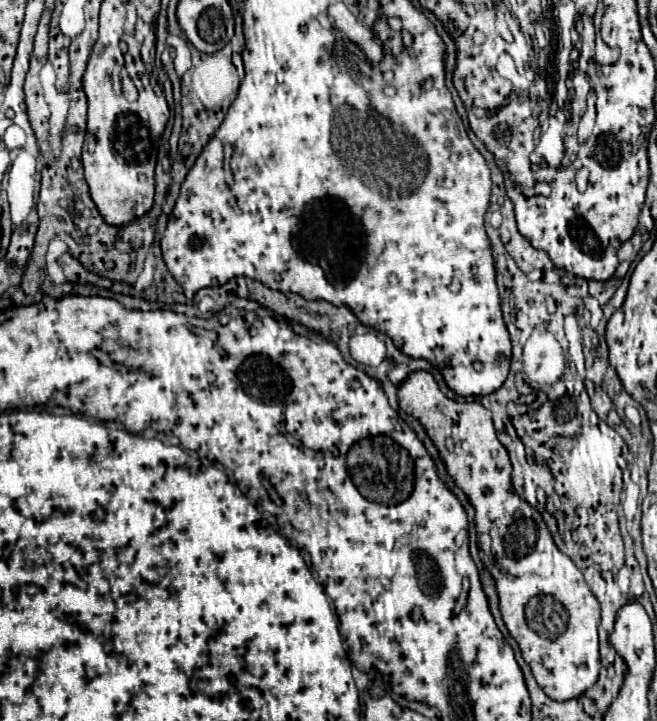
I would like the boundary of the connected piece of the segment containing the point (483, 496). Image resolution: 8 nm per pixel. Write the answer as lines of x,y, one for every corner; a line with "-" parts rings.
414,372
398,386
398,404
400,408
420,420
426,428
426,434
438,448
446,472
452,476
458,488
464,490
470,504
474,506
474,522
478,532
488,532
492,538
492,558
488,560
488,570
496,580
496,590
500,598
500,612
510,636
518,642
522,658
530,664
532,674
538,686
552,700
564,702
570,698
578,698
586,690
590,690
600,672
600,652
598,652
598,624
600,624
600,604
596,596
590,592
582,572
574,566
574,562
562,554
542,516
524,502
512,488
512,464
506,448
500,444
492,412
486,410
480,402
454,402
448,400
430,372

